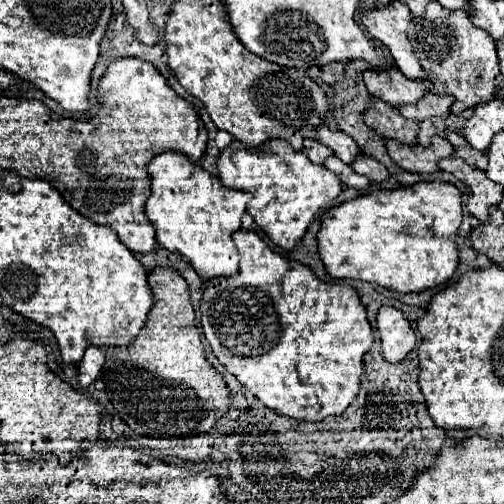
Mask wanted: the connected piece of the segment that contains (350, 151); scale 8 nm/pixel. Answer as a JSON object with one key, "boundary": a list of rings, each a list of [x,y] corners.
{"boundary":[[[320,124],[316,128],[316,140],[322,142],[324,146],[328,146],[334,152],[334,156],[338,156],[346,164],[352,164],[352,160],[360,154],[358,146],[354,144],[354,140],[350,140],[350,136],[346,136],[340,130],[330,130],[324,124]]]}

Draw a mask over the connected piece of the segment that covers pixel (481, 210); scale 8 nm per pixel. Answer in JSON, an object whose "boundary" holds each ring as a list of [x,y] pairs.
{"boundary":[[[482,170],[472,172],[464,178],[468,196],[466,196],[466,210],[476,216],[478,220],[488,218],[488,208],[500,204],[502,200],[502,186],[492,182]]]}

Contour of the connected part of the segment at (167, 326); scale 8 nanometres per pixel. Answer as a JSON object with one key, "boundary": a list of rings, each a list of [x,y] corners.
{"boundary":[[[154,268],[148,274],[148,284],[154,294],[154,306],[148,312],[146,326],[128,346],[108,346],[104,350],[106,364],[100,378],[106,384],[106,394],[116,406],[120,418],[140,436],[152,438],[190,438],[208,434],[230,406],[230,390],[224,378],[206,362],[204,346],[194,324],[194,308],[186,280],[172,268]]]}

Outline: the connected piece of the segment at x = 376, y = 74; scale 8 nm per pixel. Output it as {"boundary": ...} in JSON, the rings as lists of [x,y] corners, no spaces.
{"boundary":[[[386,68],[386,70],[364,70],[364,84],[368,92],[390,106],[400,106],[408,102],[420,100],[426,92],[424,80],[410,80],[406,78],[398,68]]]}

